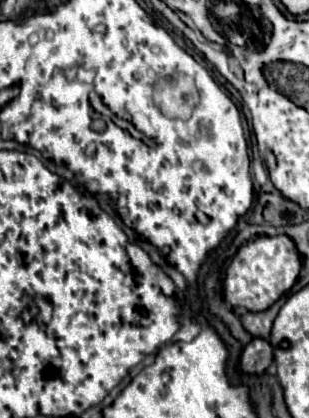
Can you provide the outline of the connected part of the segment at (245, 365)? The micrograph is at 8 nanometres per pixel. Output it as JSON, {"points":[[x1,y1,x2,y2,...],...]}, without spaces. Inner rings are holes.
{"points":[[255,337,241,353,239,369,243,373,263,373,273,363,273,347,269,341]]}

